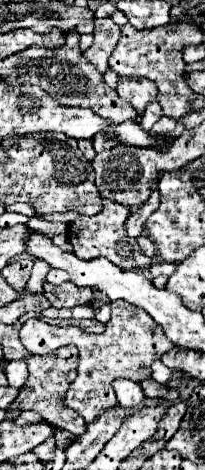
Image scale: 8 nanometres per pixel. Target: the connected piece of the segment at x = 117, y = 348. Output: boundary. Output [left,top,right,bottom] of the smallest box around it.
[20,300,174,422]

